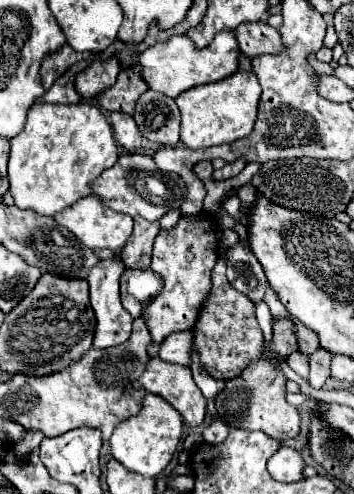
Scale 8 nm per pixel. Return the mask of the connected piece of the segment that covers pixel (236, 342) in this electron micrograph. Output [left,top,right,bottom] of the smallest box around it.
[192,256,264,378]

